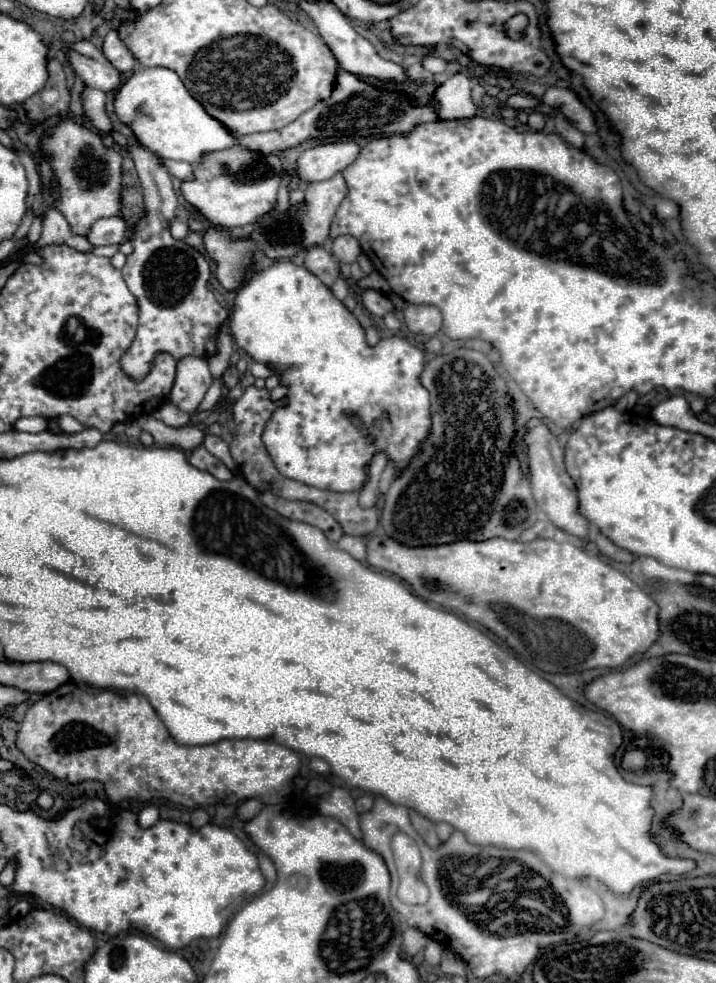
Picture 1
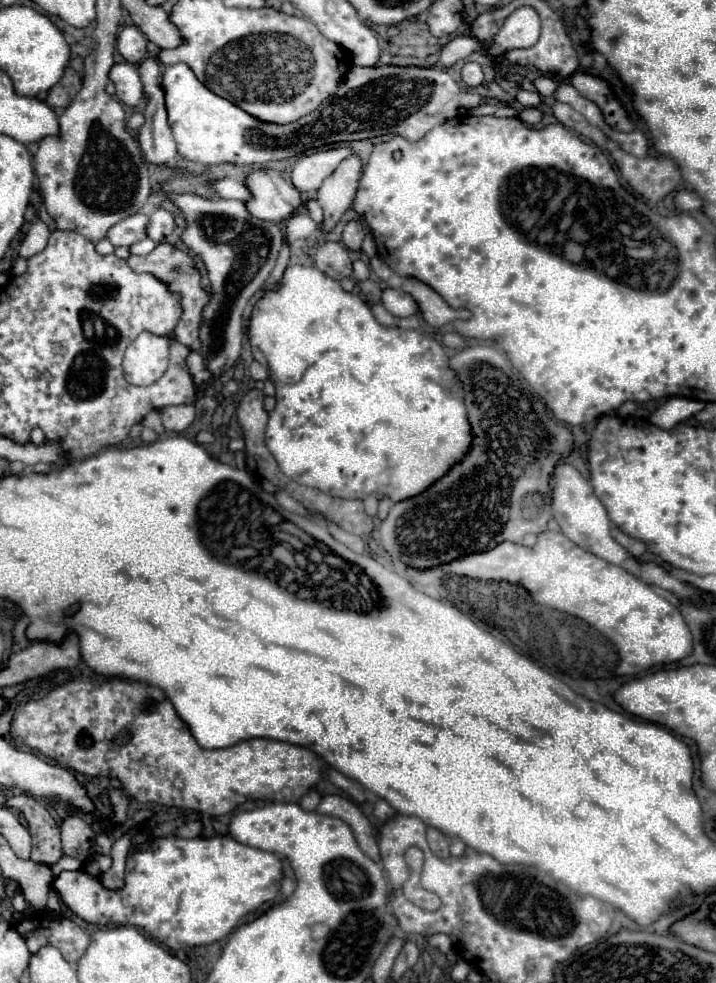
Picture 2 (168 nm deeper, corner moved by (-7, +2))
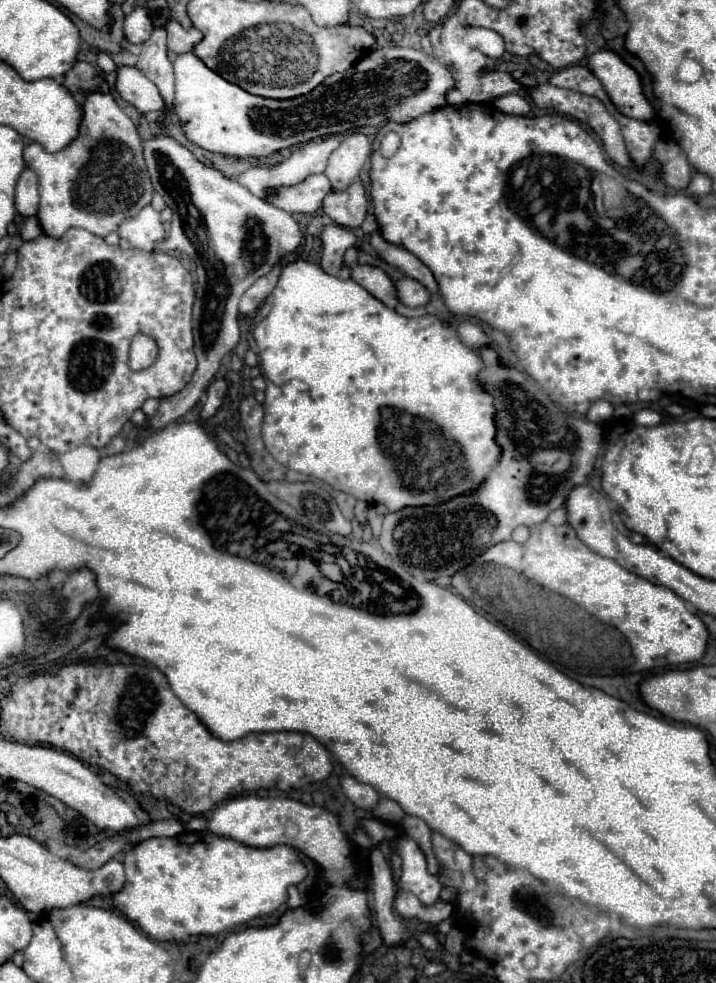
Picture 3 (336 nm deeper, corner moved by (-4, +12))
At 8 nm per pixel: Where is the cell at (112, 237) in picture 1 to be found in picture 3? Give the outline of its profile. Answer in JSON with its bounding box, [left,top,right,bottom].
[118,206,164,250]

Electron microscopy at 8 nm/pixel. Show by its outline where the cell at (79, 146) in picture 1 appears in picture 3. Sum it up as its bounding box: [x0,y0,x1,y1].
[24,92,154,238]

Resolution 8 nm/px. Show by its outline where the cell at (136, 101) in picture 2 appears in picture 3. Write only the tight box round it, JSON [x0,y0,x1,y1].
[116,66,164,112]

